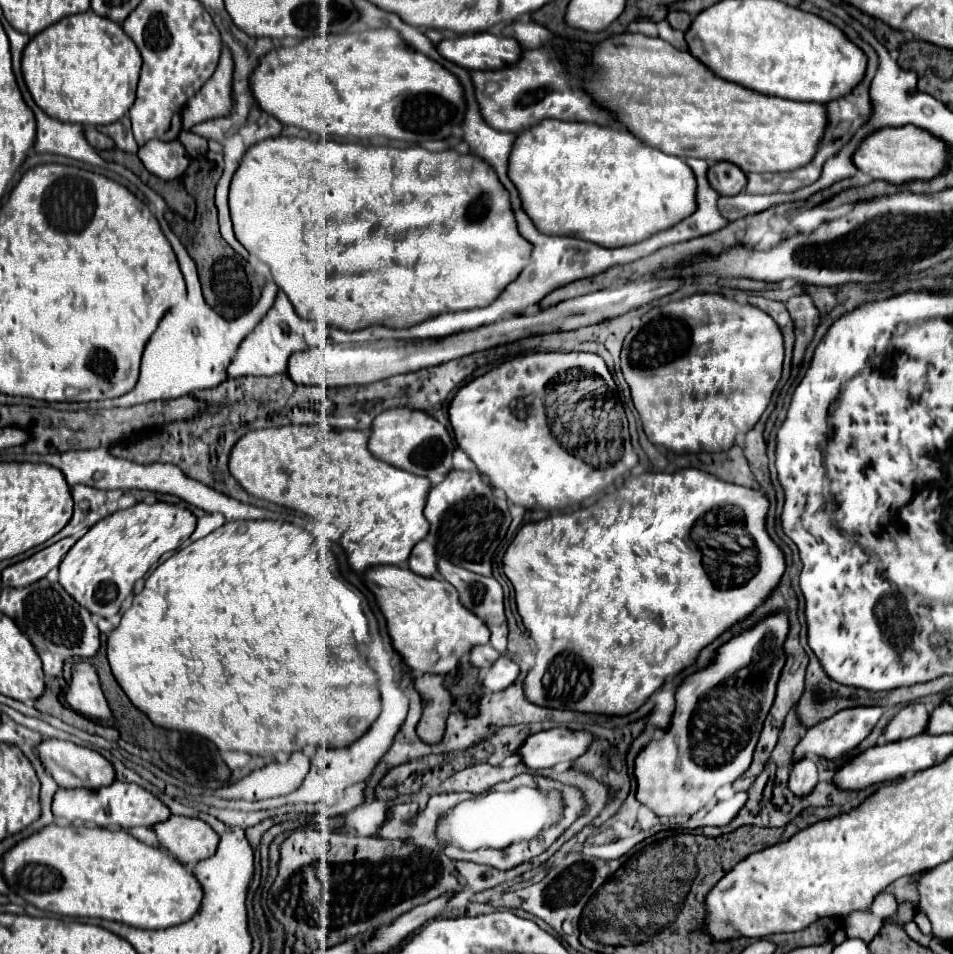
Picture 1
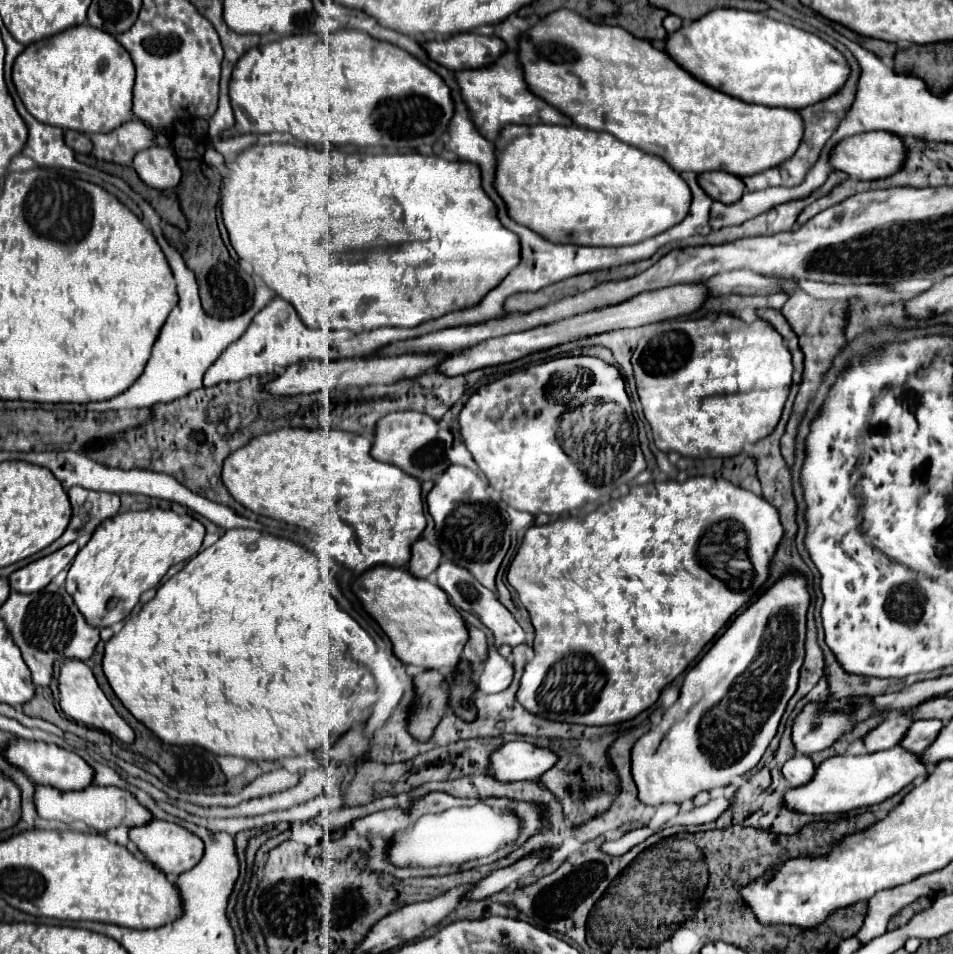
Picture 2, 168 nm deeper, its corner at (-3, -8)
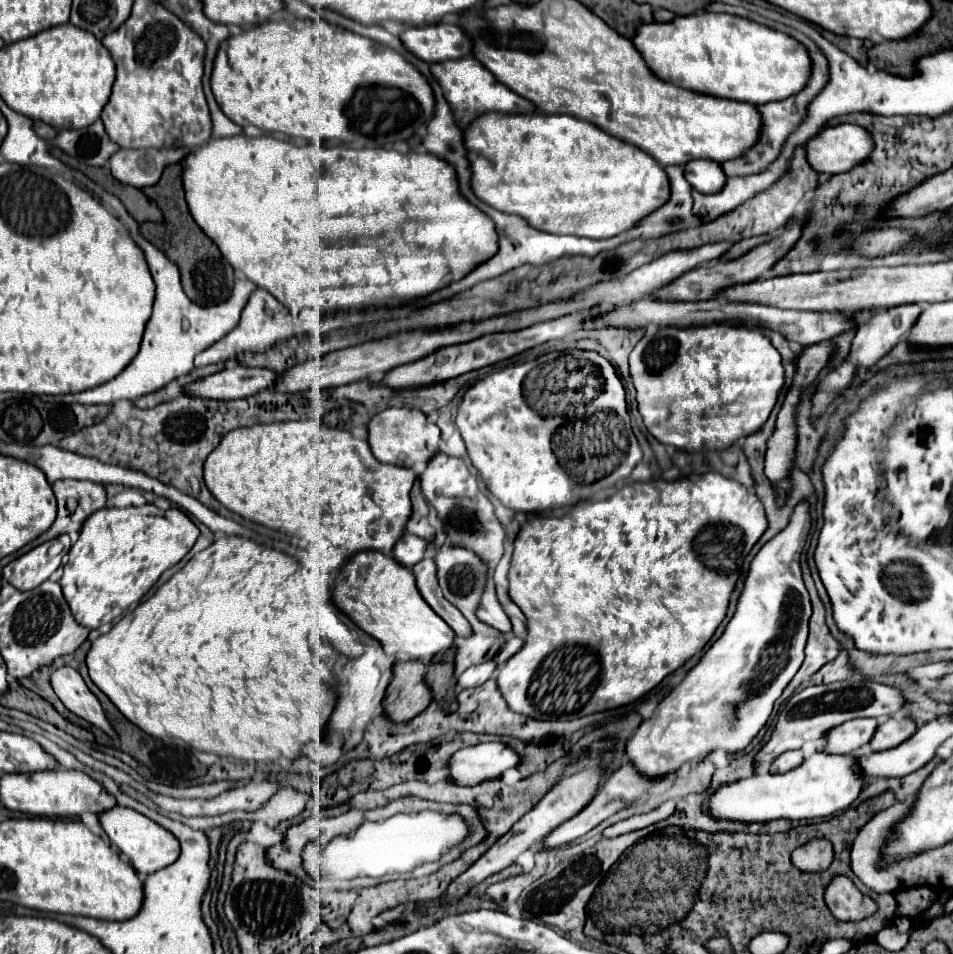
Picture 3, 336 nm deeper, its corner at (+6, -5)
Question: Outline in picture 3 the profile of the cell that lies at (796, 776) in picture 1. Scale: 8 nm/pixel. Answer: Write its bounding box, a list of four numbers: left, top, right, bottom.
[771,749,803,773]

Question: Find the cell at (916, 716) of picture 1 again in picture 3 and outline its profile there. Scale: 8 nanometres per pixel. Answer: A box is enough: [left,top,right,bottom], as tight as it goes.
[823,719,877,755]

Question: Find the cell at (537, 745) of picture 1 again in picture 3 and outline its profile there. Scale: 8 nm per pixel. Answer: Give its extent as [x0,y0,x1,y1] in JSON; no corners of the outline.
[449,743,519,785]

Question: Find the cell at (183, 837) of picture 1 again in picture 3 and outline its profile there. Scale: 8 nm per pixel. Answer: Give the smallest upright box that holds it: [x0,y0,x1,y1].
[97,805,179,881]

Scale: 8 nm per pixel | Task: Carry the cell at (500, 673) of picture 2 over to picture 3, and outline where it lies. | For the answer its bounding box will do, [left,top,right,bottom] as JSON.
[457,661,495,691]

